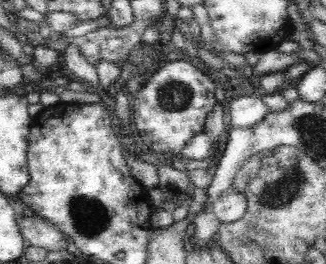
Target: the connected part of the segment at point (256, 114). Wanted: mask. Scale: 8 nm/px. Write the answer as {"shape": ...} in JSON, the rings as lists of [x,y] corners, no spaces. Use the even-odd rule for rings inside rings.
{"shape":[[[251,90],[234,99],[229,105],[229,123],[232,131],[257,128],[270,113],[259,93]]]}

